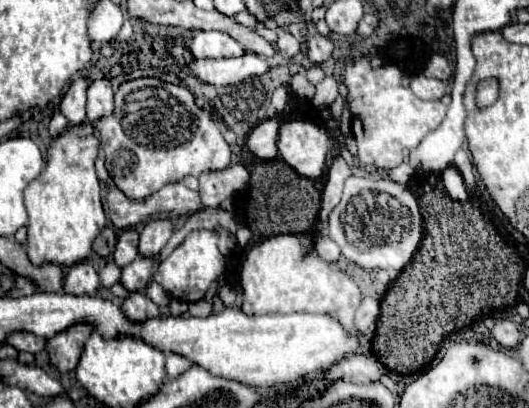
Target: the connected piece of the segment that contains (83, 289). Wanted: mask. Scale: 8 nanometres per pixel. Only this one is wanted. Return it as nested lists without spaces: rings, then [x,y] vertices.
[[[80,262],[80,264],[70,266],[66,280],[64,280],[64,292],[66,294],[94,296],[98,292],[98,288],[100,288],[100,280],[98,280],[94,266],[90,266],[88,262]]]

